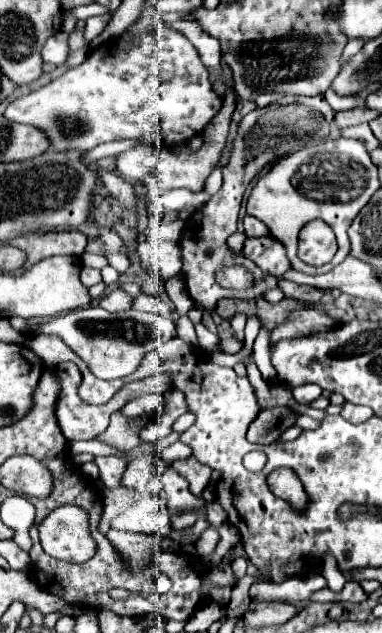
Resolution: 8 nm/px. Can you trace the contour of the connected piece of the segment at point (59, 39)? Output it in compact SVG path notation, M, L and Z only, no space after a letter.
M56 32L50 36L42 48L42 60L52 62L56 66L64 64L68 58L68 34L66 32Z

